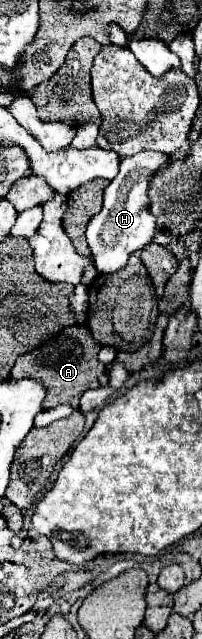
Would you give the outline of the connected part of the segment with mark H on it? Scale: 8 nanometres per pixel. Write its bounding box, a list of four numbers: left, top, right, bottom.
[86,153,170,273]

